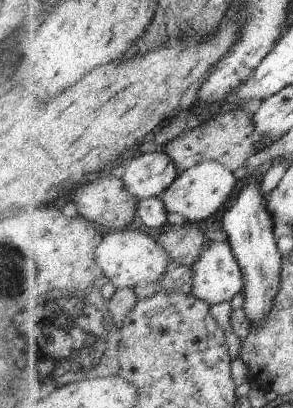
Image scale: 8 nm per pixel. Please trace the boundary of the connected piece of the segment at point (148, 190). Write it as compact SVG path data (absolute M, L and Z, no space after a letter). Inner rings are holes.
M168 152L143 153L126 165L121 177L141 201L160 197L178 180L180 170Z

